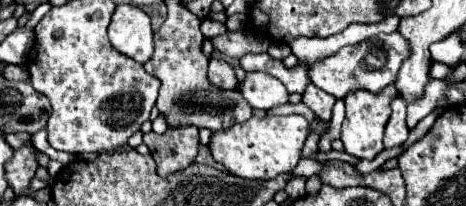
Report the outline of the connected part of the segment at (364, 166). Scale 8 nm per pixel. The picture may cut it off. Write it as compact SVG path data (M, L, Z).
M398 146L392 149L385 149L373 160L362 159L354 165L357 171L363 174L370 173L380 167L389 159L399 157L406 147Z

